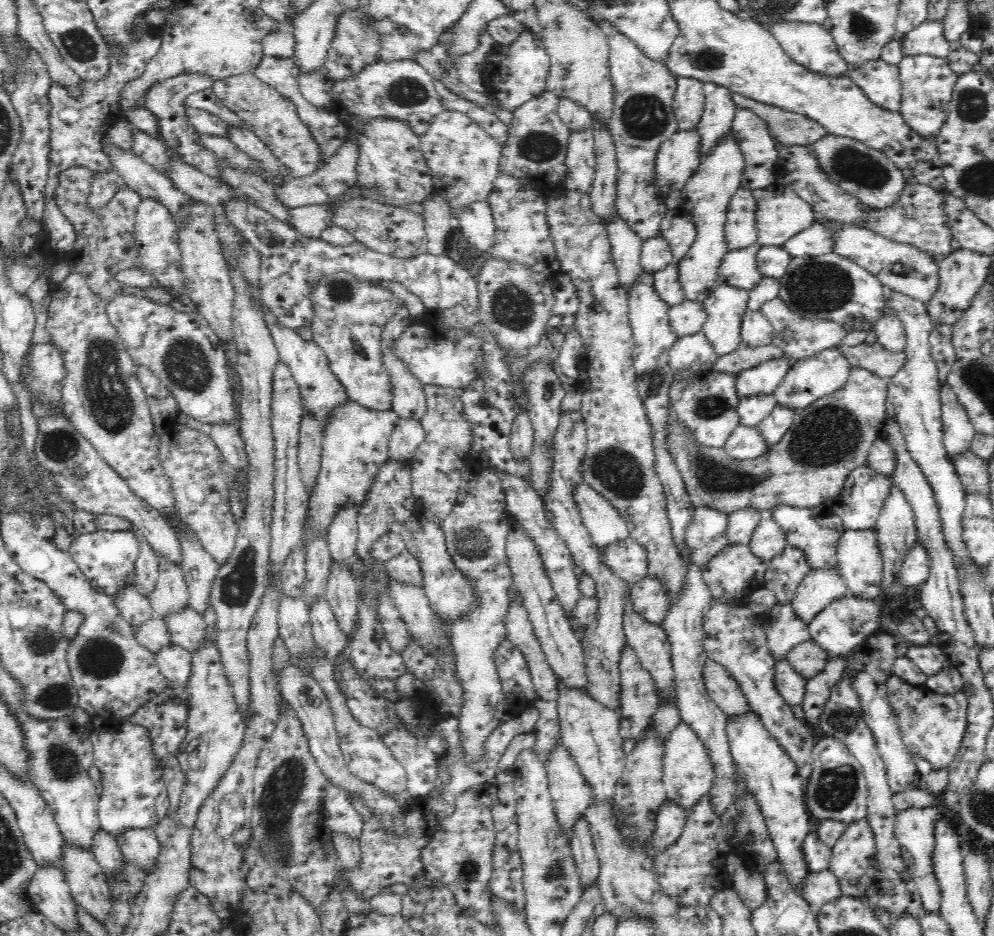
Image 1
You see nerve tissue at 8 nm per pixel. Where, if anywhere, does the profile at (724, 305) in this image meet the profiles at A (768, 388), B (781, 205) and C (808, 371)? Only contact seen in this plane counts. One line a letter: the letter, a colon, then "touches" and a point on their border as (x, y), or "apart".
A: apart
B: apart
C: apart

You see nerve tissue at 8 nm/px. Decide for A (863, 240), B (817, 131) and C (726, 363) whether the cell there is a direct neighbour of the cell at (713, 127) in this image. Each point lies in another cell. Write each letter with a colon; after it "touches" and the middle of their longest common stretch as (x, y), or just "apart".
A: apart
B: touches (734, 101)
C: apart

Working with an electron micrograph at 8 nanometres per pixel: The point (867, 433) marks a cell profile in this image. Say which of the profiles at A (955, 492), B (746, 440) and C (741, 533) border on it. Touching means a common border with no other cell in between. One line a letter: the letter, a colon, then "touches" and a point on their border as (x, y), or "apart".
A: touches (886, 399)
B: touches (744, 459)
C: touches (745, 507)

